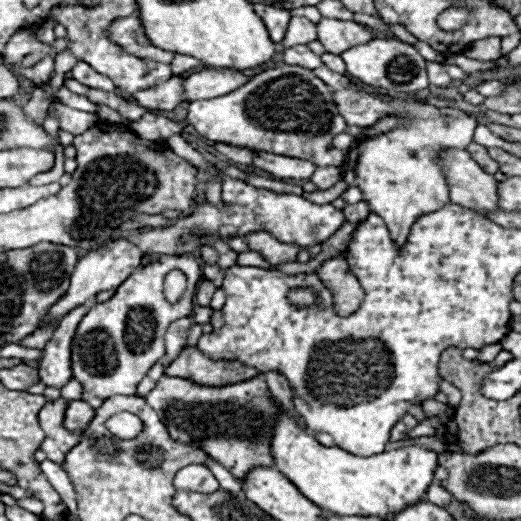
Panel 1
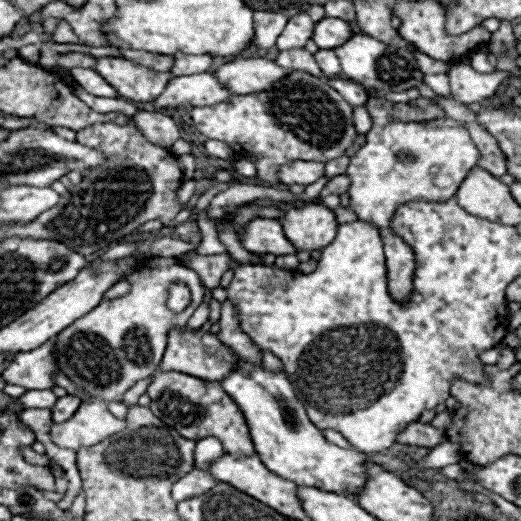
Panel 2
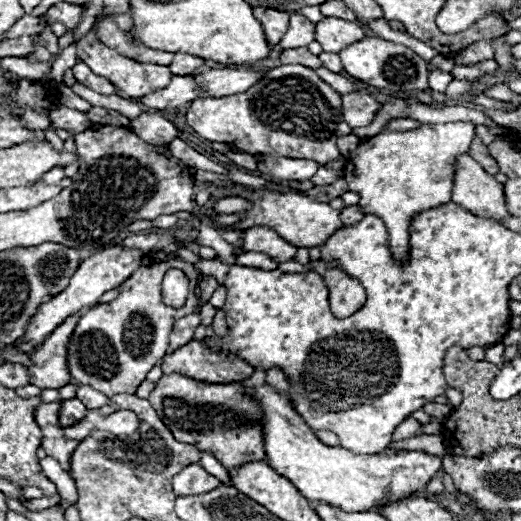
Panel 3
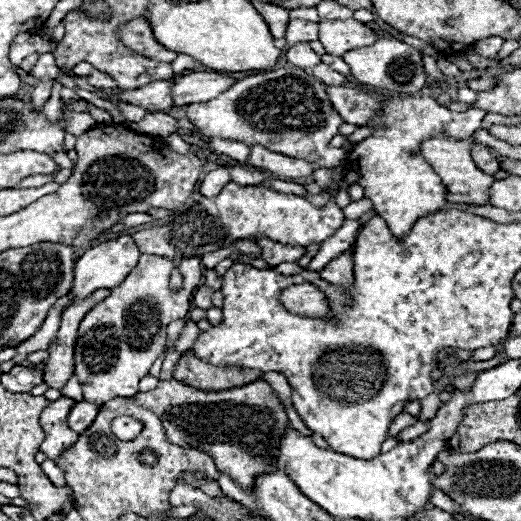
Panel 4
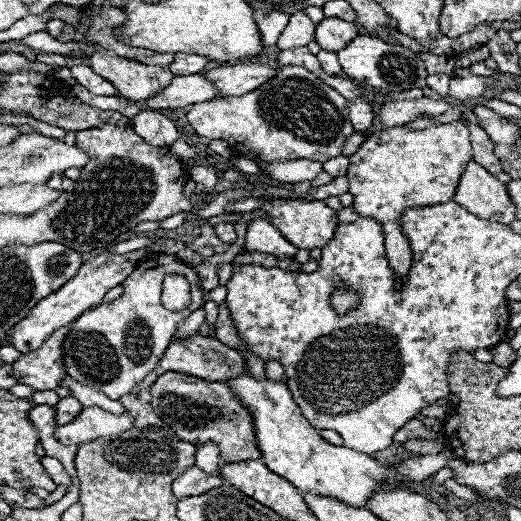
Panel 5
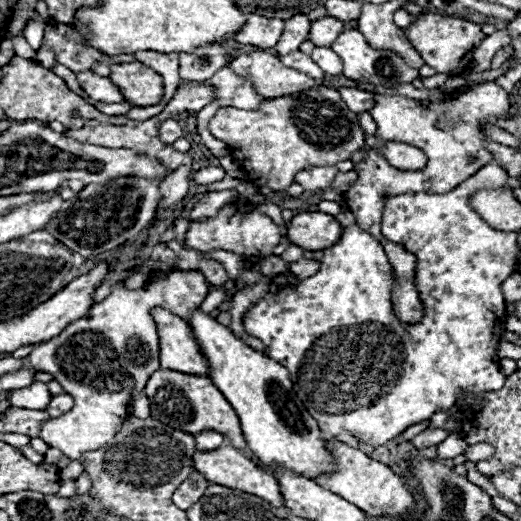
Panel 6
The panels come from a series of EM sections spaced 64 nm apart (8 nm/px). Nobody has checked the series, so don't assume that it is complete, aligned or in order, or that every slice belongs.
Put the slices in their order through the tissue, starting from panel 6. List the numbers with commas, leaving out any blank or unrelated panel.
6, 2, 5, 3, 1, 4

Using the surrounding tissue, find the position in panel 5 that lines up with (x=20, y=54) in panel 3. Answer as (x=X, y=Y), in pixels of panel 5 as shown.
(x=20, y=54)

